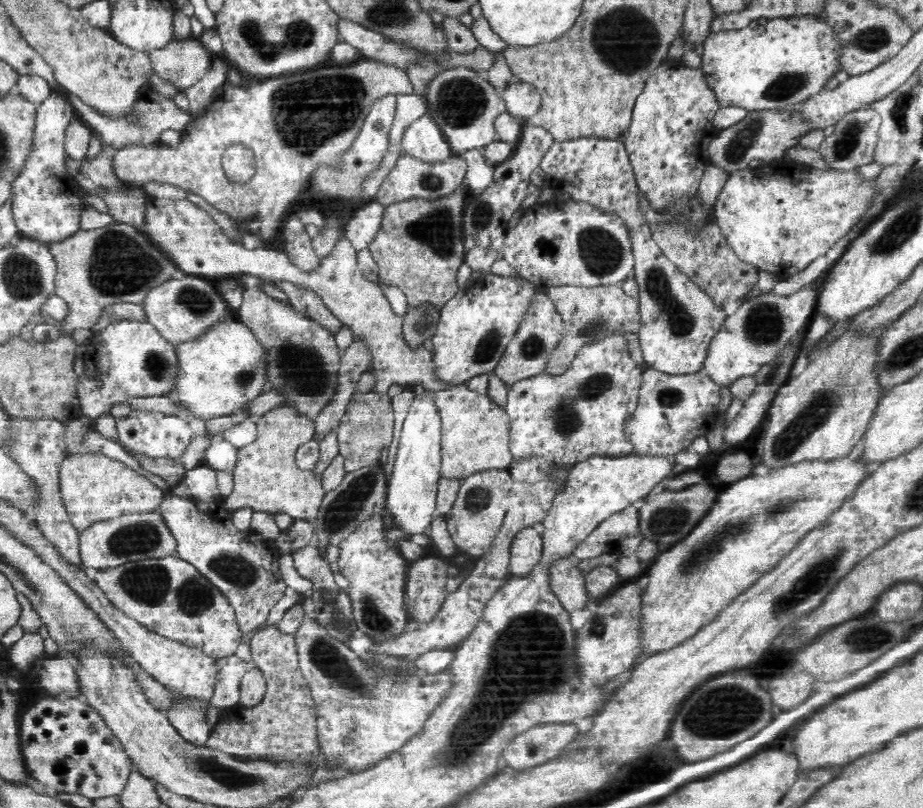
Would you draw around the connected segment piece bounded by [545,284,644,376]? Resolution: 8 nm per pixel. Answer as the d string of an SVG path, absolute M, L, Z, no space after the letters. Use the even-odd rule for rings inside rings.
M611 284L588 288L570 285L552 287L547 288L547 295L563 319L566 331L563 340L560 340L549 356L545 372L550 376L560 376L562 372L566 372L584 345L616 332L626 337L628 348L631 348L631 358L644 367L642 349L638 348L638 332L641 326L638 298L628 296L620 285L611 286Z

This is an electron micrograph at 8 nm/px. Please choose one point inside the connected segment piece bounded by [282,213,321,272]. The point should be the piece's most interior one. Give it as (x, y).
(297, 243)

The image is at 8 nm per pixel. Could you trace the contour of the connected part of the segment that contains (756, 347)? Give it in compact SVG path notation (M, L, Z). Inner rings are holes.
M822 274L798 292L790 296L778 296L772 292L749 297L746 302L737 304L736 310L727 315L723 328L708 346L708 357L700 373L712 377L717 385L728 387L737 378L756 374L767 362L778 356L779 350L796 336L797 332L808 326L815 313Z

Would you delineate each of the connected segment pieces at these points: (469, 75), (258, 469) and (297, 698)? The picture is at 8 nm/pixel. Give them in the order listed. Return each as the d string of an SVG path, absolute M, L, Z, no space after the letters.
M466 67L446 69L439 72L428 84L428 115L444 133L451 149L463 153L470 149L482 149L497 140L494 128L496 117L503 111L503 100L497 88L489 84L484 74Z
M284 404L255 418L257 438L249 446L238 449L233 470L234 491L223 498L224 505L233 511L253 508L268 515L288 514L292 518L314 521L325 500L321 477L310 470L298 468L297 449L301 444L316 440L314 419L300 415L296 407Z
M276 626L255 632L248 649L253 667L262 671L266 692L260 704L253 707L236 705L221 709L219 723L205 742L239 760L264 760L266 763L311 764L312 771L323 761L317 742L317 712L308 681L303 677L296 653L296 635L280 631Z

